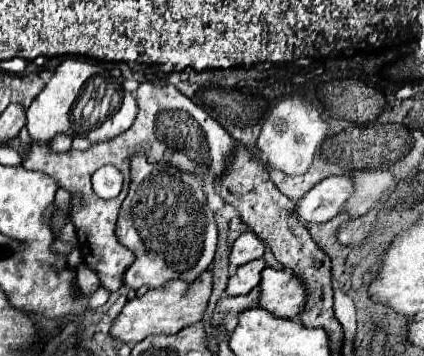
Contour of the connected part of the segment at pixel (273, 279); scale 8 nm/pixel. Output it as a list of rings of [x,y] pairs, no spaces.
[[[265,268],[261,272],[261,282],[259,282],[259,306],[267,312],[271,312],[277,318],[293,320],[305,306],[305,286],[293,278],[291,270],[273,270]]]

